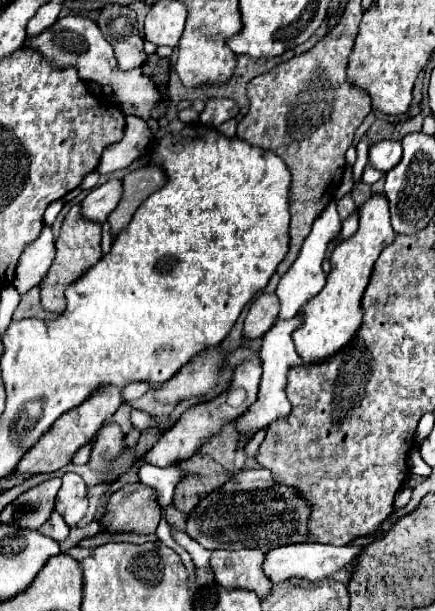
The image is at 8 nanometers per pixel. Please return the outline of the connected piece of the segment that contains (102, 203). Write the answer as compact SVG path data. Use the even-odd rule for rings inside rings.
M107 180L105 184L93 188L81 202L83 216L91 222L103 224L109 212L117 206L121 192L121 180Z

